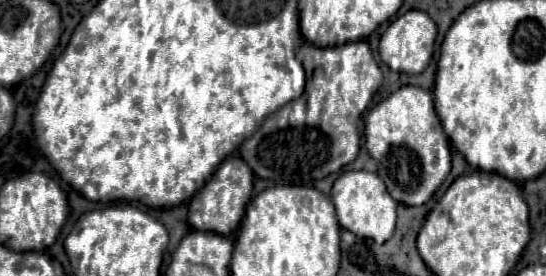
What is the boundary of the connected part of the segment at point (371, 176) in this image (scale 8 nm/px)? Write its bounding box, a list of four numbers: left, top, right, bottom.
[330,170,398,244]

